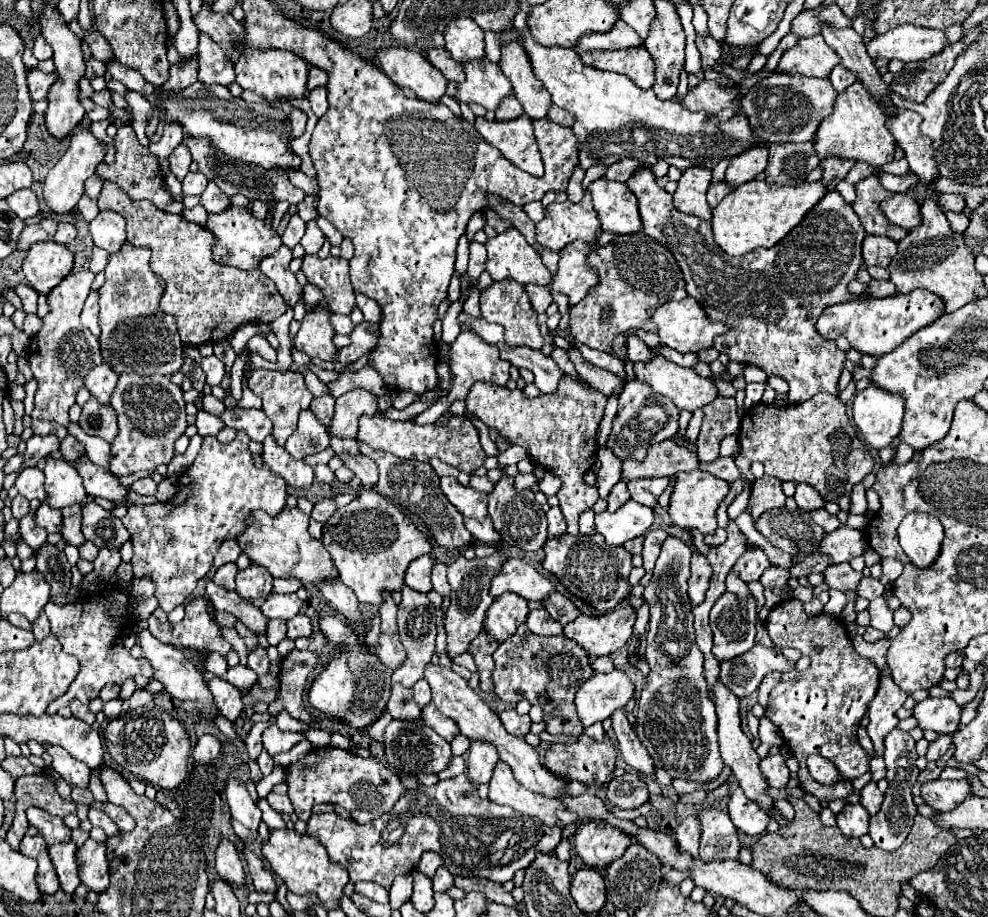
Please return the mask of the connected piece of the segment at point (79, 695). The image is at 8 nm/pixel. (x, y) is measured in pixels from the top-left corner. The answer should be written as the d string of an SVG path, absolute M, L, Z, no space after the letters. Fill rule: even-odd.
M105 592L87 594L75 602L63 604L63 606L59 606L55 602L49 602L45 606L45 614L51 622L51 634L57 636L63 650L67 654L75 656L81 664L81 672L71 682L69 690L49 706L51 714L55 714L63 706L69 706L73 698L81 700L83 704L89 704L91 700L95 700L99 696L99 692L105 684L119 684L121 686L127 678L133 678L137 674L141 674L145 678L153 676L155 670L149 664L149 660L133 658L131 650L123 646L121 634L127 630L127 626L123 622L117 622L109 614L109 608L111 608L111 602L109 602L109 596Z

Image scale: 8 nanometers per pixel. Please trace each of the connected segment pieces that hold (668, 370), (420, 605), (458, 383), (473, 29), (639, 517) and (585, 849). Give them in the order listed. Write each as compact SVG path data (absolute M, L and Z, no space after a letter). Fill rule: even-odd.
M653 356L653 360L649 360L649 362L635 362L633 370L635 370L637 380L649 384L653 388L653 392L669 398L677 408L685 408L685 410L693 412L693 410L709 404L713 398L717 398L717 388L711 380L701 378L693 372L693 368L683 368L675 362L665 360L663 356Z
M403 588L401 590L401 604L399 604L399 612L397 612L397 624L399 624L399 636L401 636L401 644L407 650L407 662L397 668L397 672L393 672L391 683L403 684L407 688L411 688L417 680L423 678L425 674L425 666L431 662L431 656L435 652L435 636L437 636L437 610L435 606L429 602L429 598L413 588Z
M461 332L451 344L451 372L455 374L453 388L447 396L447 402L465 400L473 382L495 382L505 386L509 380L511 364L503 360L491 344L483 344L473 332Z
M457 18L449 22L445 28L445 48L449 50L451 58L465 64L471 60L485 58L485 42L483 30L469 18Z
M635 500L623 504L617 512L601 512L595 516L595 528L605 536L607 544L623 546L627 540L645 536L655 520L653 508L647 508Z
M587 822L573 836L577 856L591 868L607 868L611 862L623 856L631 838L625 832L609 828L609 824Z

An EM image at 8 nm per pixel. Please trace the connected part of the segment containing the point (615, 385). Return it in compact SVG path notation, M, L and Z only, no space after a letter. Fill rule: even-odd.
M577 348L567 350L567 354L569 354L569 360L575 364L577 374L579 374L583 380L587 380L587 384L591 384L593 388L597 388L599 392L605 392L607 396L611 396L611 394L619 394L619 392L623 390L623 382L619 380L619 376L615 376L613 372L601 370L601 368L593 366L593 364L589 364L589 362L581 356L581 352L579 352Z

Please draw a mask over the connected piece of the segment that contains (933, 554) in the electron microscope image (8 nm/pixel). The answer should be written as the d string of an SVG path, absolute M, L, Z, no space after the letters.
M907 514L897 528L905 554L919 568L927 568L937 558L943 540L941 520L933 514Z

